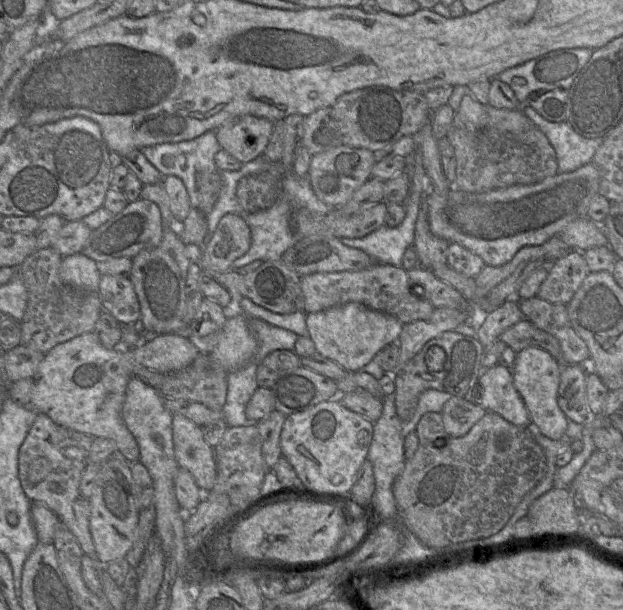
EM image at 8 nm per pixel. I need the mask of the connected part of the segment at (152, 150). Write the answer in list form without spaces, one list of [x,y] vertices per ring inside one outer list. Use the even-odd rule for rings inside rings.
[[[208,131],[195,139],[175,143],[161,143],[147,146],[140,151],[165,177],[167,175],[177,176],[184,183],[189,201],[192,207],[198,209],[199,190],[196,186],[197,172],[217,172],[214,157],[221,149],[215,131]]]

